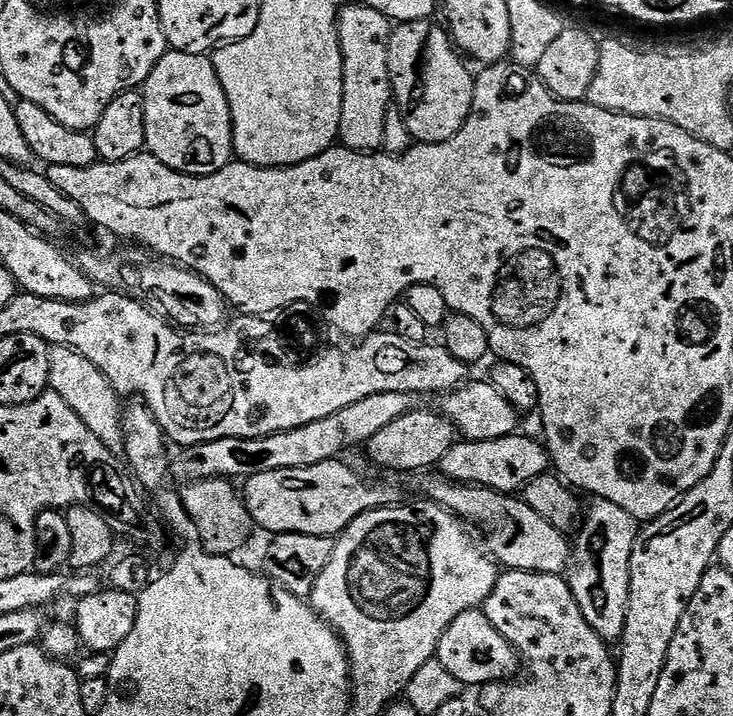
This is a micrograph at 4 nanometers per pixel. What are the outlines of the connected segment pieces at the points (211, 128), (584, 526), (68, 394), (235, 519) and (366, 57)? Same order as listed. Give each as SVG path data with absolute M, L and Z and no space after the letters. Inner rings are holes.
M165 52L158 66L150 70L142 95L146 106L144 143L158 162L187 176L209 176L233 163L230 106L207 55Z
M596 498L591 503L589 508L587 505L586 511L579 521L578 531L575 533L576 540L574 536L572 562L566 579L578 602L578 610L582 610L582 618L586 618L586 622L590 622L594 634L598 634L598 638L602 638L606 642L619 641L624 634L628 603L630 602L630 554L634 550L634 542L638 535L638 522L630 514L626 514L626 510L622 510L622 506L614 506L614 502Z
M53 347L48 357L50 358L49 389L62 397L66 406L70 406L70 410L74 410L74 414L78 414L78 418L82 418L82 422L90 426L90 430L107 448L123 449L125 442L122 408L120 412L122 400L113 390L112 383L102 374L102 370L98 370L98 366L90 362L90 358L82 358L80 352L69 348Z
M231 479L197 480L183 489L182 499L190 518L196 524L199 539L205 552L215 556L235 557L236 551L251 538L256 530L255 519L252 511L244 500L243 495L236 490Z
M349 2L336 20L342 50L342 122L339 143L345 148L371 154L383 149L386 114L393 103L390 82L390 38L393 21L370 6Z

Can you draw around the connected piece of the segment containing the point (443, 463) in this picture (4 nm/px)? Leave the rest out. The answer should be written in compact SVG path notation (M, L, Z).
M513 434L506 438L490 438L489 440L461 439L440 459L438 465L439 475L445 480L457 480L460 484L477 484L495 492L519 493L534 478L545 475L550 468L547 447L539 439L537 439L538 441L531 440L528 436L520 435Z

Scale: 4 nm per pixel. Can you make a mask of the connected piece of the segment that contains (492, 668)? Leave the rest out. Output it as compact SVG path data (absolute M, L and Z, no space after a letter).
M480 608L466 610L458 614L454 622L450 622L446 634L442 634L438 642L435 659L440 660L442 666L446 666L446 670L450 670L450 674L454 674L454 678L458 678L462 686L495 686L511 681L517 675L515 672L521 671L522 668L522 661L515 646L506 642L506 638L502 638L498 630L494 630L490 618L486 618L486 614Z

